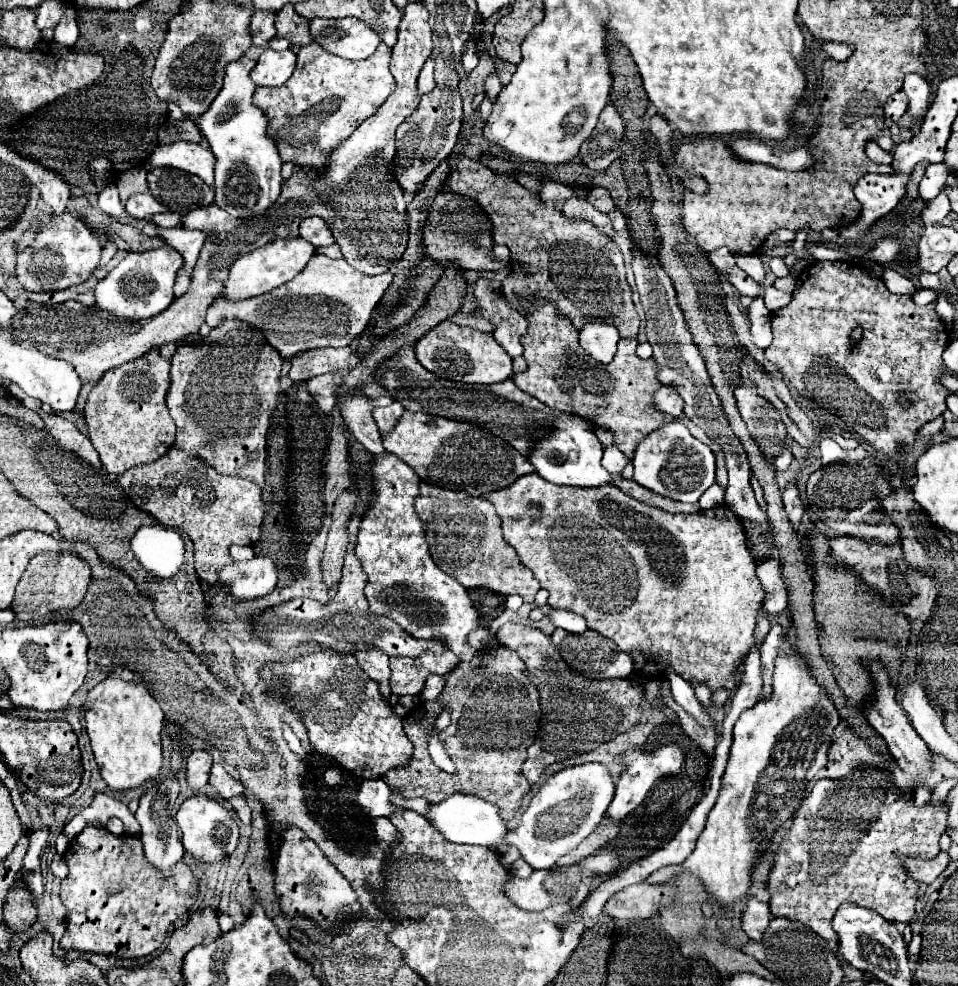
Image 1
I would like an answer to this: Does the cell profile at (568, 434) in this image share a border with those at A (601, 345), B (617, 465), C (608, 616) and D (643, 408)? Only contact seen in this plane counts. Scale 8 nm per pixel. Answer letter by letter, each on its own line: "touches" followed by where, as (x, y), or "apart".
A: apart
B: touches (602, 465)
C: touches (569, 486)
D: touches (577, 415)

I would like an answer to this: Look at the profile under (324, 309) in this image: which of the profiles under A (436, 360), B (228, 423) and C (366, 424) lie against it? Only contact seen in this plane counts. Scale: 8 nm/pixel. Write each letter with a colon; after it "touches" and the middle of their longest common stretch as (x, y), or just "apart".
A: apart
B: touches (257, 330)
C: apart

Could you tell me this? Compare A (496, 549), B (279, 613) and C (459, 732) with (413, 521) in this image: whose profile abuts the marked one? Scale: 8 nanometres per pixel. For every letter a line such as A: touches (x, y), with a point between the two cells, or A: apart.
A: touches (428, 544)
B: touches (387, 615)
C: touches (471, 659)

